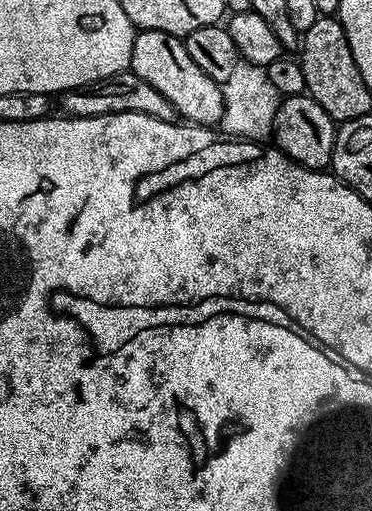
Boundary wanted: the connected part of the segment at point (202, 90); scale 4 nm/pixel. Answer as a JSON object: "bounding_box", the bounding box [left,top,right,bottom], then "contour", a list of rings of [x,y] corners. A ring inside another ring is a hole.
{"bounding_box":[130,30,223,128],"contour":[[[139,30],[135,35],[130,70],[148,82],[179,112],[180,119],[208,128],[219,124],[223,116],[223,88],[215,82],[189,56],[183,47],[183,38],[169,32]]]}

